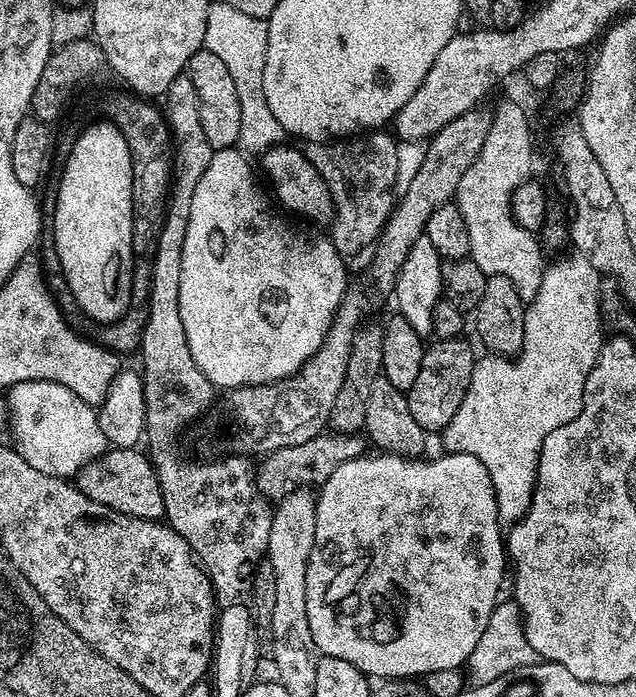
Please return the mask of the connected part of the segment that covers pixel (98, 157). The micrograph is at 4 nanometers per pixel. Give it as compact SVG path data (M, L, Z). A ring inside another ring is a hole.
M92 122L81 131L80 137L72 145L72 153L66 162L58 190L57 209L54 217L54 243L58 258L61 259L60 271L64 273L69 289L73 291L78 306L98 324L114 324L123 318L133 303L132 287L134 257L134 205L132 202L132 155L126 138L113 124Z

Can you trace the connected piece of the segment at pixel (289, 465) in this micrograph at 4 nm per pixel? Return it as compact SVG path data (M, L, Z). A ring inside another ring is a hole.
M325 430L320 435L310 438L310 442L302 442L302 446L282 446L282 450L274 450L263 457L264 460L255 469L256 485L269 501L278 502L286 494L297 490L308 490L313 486L325 484L342 466L342 462L356 460L369 451L370 444L363 435L351 432L342 434ZM313 484L313 485L312 485Z

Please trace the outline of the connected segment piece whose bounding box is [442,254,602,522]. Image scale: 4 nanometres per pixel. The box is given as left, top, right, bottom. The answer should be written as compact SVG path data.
M571 255L545 267L542 286L524 310L524 347L515 358L481 355L458 414L442 429L448 452L465 452L486 466L504 522L519 522L528 512L542 442L550 430L578 418L586 378L600 353L602 274L584 256Z

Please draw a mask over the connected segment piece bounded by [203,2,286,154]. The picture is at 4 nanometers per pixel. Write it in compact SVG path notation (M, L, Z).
M223 2L209 3L203 47L210 50L210 54L222 58L222 63L229 68L234 78L238 102L242 105L239 147L248 154L263 154L276 145L285 143L286 140L283 126L278 122L278 118L274 118L274 113L266 102L266 86L262 86L266 70L267 45L268 25L264 20L254 18L250 14L242 14L242 10L234 10L234 6L226 6Z

